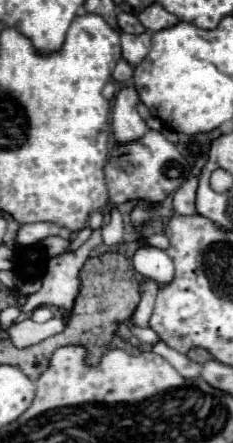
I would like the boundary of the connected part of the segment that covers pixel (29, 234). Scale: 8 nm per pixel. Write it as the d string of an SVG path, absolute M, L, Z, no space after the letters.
M29 223L29 225L23 225L17 233L17 241L25 247L35 247L35 243L39 243L41 239L49 237L49 235L59 235L59 237L65 237L69 239L71 231L69 229L63 229L55 223Z

